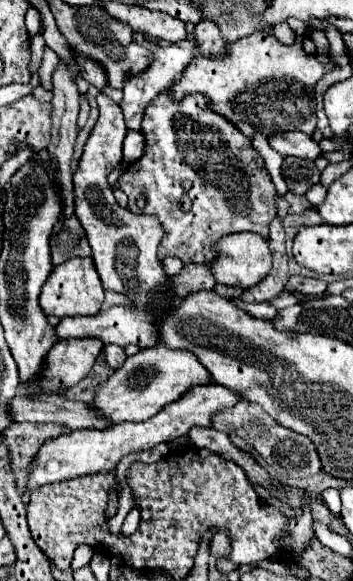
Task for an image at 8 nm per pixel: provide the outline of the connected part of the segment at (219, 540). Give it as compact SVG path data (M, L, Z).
M215 534L211 540L211 550L219 550L219 558L227 558L227 554L231 554L231 538L227 538L227 534Z

